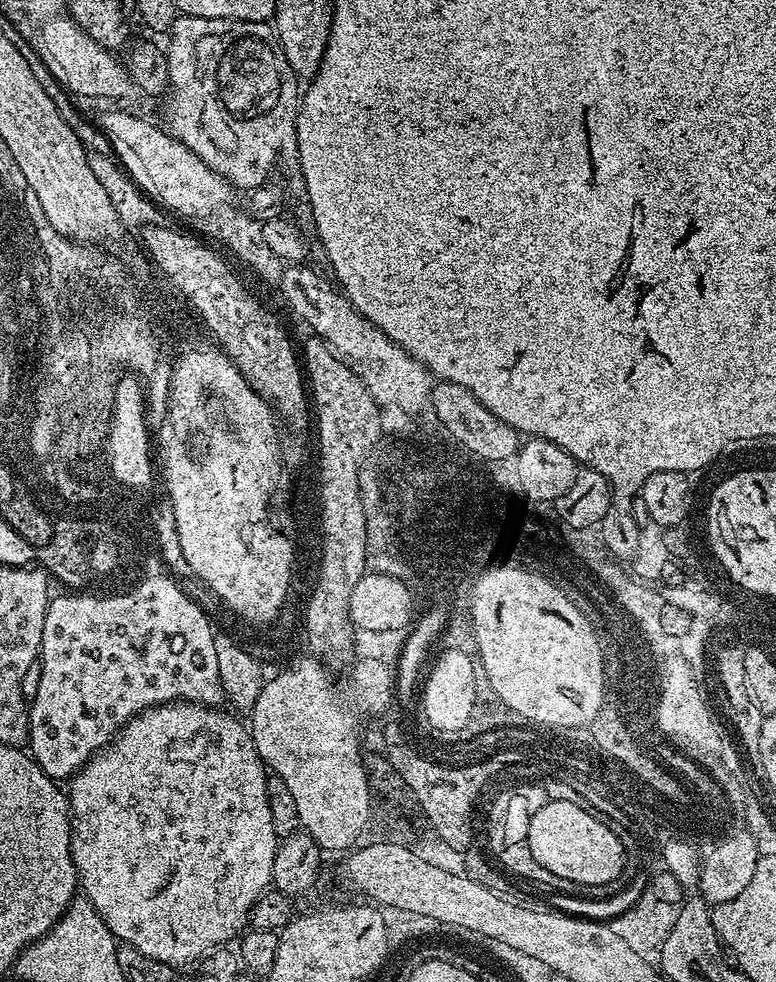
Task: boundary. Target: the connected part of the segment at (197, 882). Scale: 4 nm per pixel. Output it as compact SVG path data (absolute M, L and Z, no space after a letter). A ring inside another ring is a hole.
M174 700L171 704L159 704L153 708L147 708L145 712L140 712L132 720L129 720L115 736L112 737L106 747L97 752L75 776L71 777L66 784L66 795L68 798L68 808L72 812L72 861L76 867L76 878L78 881L79 891L94 906L94 910L98 910L98 914L102 918L102 922L106 922L106 926L112 931L117 941L132 944L136 950L142 954L148 952L148 955L159 956L160 960L166 961L186 961L192 960L197 953L205 950L209 944L215 944L225 937L231 936L236 928L240 927L241 921L249 921L252 907L258 902L258 898L269 891L272 883L272 871L274 870L275 852L278 843L278 837L274 830L274 822L270 818L270 802L266 802L266 765L261 760L258 750L252 741L252 733L247 727L244 728L235 720L235 715L227 716L226 713L220 712L219 707L209 706L207 704L192 704L188 700Z

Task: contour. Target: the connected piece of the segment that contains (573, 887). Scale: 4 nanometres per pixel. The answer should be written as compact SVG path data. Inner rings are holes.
M539 786L533 788L520 788L506 796L501 796L499 804L496 804L496 812L493 813L495 830L492 834L493 847L497 853L505 860L503 871L505 873L513 872L516 876L521 876L524 880L529 880L532 884L541 884L544 888L549 888L549 893L558 896L569 896L570 898L586 898L587 900L601 900L610 898L623 890L625 881L623 879L602 882L601 884L583 884L582 882L570 882L566 878L558 878L558 874L550 874L542 862L534 858L534 854L527 848L521 850L511 850L520 845L527 845L528 835L530 834L530 822L532 816L542 810L542 806L548 804L544 791Z

